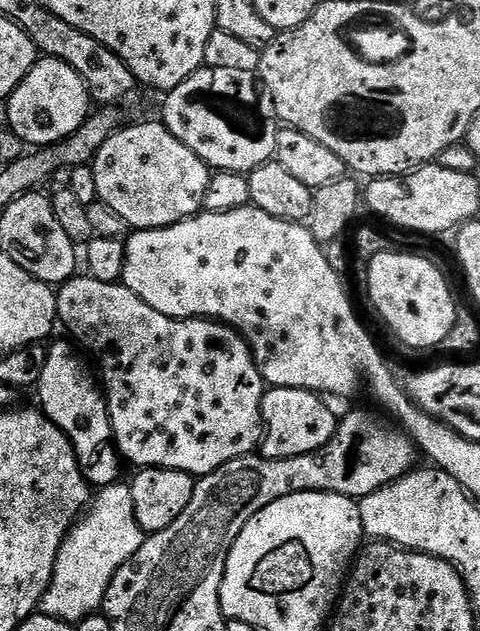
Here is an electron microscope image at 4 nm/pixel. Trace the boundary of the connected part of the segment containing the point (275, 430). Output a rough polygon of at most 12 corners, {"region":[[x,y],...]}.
{"region":[[274,386],[260,401],[261,458],[306,456],[338,414],[319,394]]}

